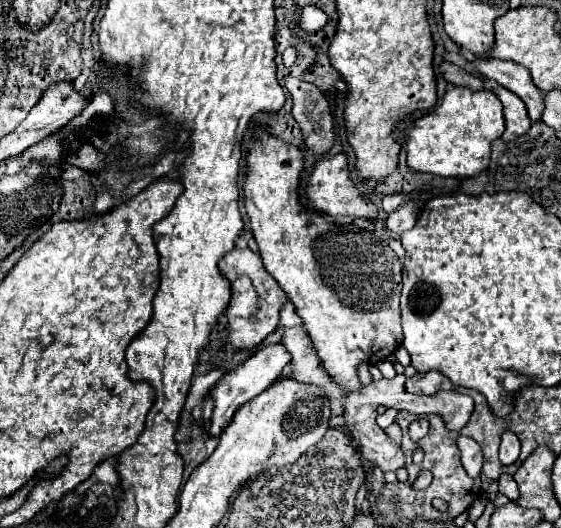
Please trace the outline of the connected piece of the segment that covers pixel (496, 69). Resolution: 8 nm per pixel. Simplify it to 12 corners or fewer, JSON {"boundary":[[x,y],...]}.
{"boundary":[[473,58],[473,68],[527,106],[539,120],[543,92],[513,60]]}

